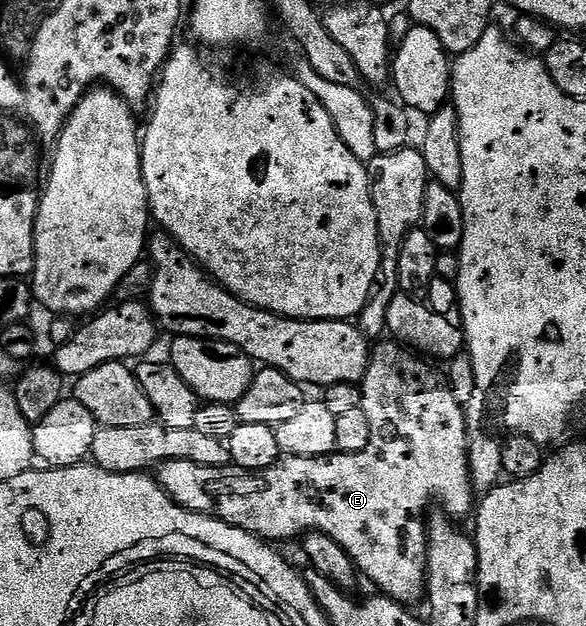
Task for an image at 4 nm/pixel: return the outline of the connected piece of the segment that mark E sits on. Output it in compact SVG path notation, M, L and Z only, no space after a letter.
M398 342L389 343L375 343L373 345L370 354L370 365L366 367L366 372L362 375L360 381L361 408L364 410L364 414L368 414L368 422L372 422L372 438L368 438L368 446L364 446L364 450L360 450L360 454L344 454L343 452L335 451L329 456L283 455L275 464L259 472L249 472L243 468L235 468L233 466L205 468L204 466L196 466L196 462L173 460L172 462L164 462L157 465L156 479L158 483L184 510L199 512L202 516L210 516L214 520L231 524L233 528L250 532L260 540L267 542L290 540L293 536L298 538L308 532L328 534L328 538L332 538L335 542L340 542L340 546L344 546L344 550L352 558L355 568L358 569L365 579L367 576L378 587L375 589L381 595L392 597L398 604L414 606L417 600L421 601L423 599L426 591L426 525L422 521L424 513L431 507L429 504L435 500L438 503L435 505L440 506L441 511L451 518L466 516L469 512L471 515L476 508L476 496L474 500L476 489L470 477L468 442L466 441L466 414L463 405L458 404L456 398L452 398L450 385L446 383L445 375L441 371L437 372L432 365L425 364L425 362L430 362L419 358L413 351L403 347L402 344Z

